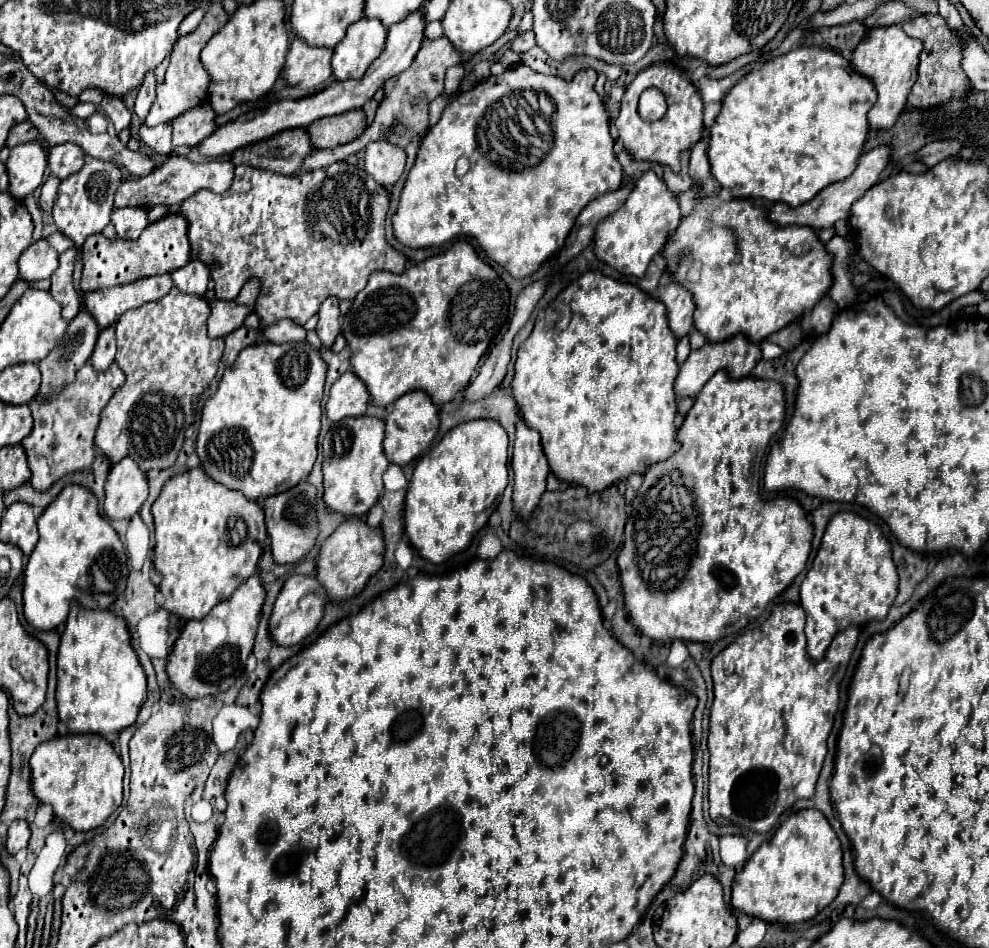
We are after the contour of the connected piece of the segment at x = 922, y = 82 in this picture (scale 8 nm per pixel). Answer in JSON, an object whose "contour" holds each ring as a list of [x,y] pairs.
{"contour":[[[919,15],[909,19],[907,25],[911,25],[909,35],[919,37],[925,43],[919,59],[919,79],[909,93],[909,105],[917,109],[929,109],[929,107],[945,105],[955,97],[963,97],[963,95],[967,97],[967,93],[971,91],[971,83],[967,81],[967,77],[963,77],[963,69],[961,69],[963,39],[953,29],[949,29],[947,21],[943,21],[943,17],[939,15]]]}

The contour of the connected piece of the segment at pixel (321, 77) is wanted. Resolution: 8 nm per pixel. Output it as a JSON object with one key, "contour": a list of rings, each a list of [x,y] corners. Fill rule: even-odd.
{"contour":[[[295,39],[287,53],[283,75],[289,85],[299,89],[315,89],[333,75],[331,57],[333,49],[311,47],[303,39]]]}

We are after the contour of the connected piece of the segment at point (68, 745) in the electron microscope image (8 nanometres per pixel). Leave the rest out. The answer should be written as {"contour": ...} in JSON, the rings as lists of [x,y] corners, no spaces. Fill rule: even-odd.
{"contour":[[[65,735],[41,743],[31,757],[33,793],[41,803],[53,807],[55,817],[61,817],[75,831],[89,831],[107,821],[107,817],[121,805],[123,799],[123,765],[113,745],[101,735]]]}

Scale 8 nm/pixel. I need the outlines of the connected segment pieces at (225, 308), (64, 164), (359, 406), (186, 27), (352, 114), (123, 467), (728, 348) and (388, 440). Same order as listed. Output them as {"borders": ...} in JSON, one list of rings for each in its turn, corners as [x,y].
{"borders":[[[[249,279],[243,289],[239,291],[239,297],[235,301],[213,301],[211,303],[211,315],[207,319],[207,329],[209,337],[225,337],[227,333],[233,333],[239,329],[247,315],[253,313],[255,301],[261,291],[261,281],[259,279]]],[[[73,143],[57,145],[57,147],[49,149],[49,155],[47,155],[49,175],[57,177],[57,179],[65,179],[67,175],[81,169],[83,159],[85,159],[85,153],[81,147],[73,145]]],[[[347,371],[333,383],[325,409],[329,421],[339,421],[345,417],[365,415],[367,403],[367,387],[363,385],[363,381],[359,381],[359,377],[355,377],[353,371]]],[[[195,9],[195,11],[191,11],[191,15],[187,15],[187,17],[181,21],[181,25],[179,25],[179,35],[187,35],[189,31],[195,31],[197,25],[201,23],[203,15],[205,15],[203,9]]],[[[351,109],[341,115],[323,117],[311,123],[311,141],[317,149],[333,149],[337,145],[357,139],[367,127],[363,109]]],[[[131,457],[115,463],[105,483],[103,511],[109,519],[131,519],[139,513],[149,495],[147,475]]],[[[735,335],[735,337],[731,337],[727,341],[719,341],[719,343],[705,343],[701,349],[691,351],[687,361],[681,365],[679,377],[675,381],[675,393],[681,397],[697,397],[697,393],[713,377],[715,371],[727,369],[727,371],[731,371],[733,379],[739,379],[739,377],[751,373],[759,361],[761,361],[761,343],[747,341],[745,335]]],[[[407,393],[399,397],[399,401],[393,403],[393,411],[385,417],[383,449],[387,459],[395,465],[411,463],[431,445],[437,429],[439,429],[439,409],[431,401],[431,397],[427,397],[427,393]]]]}

